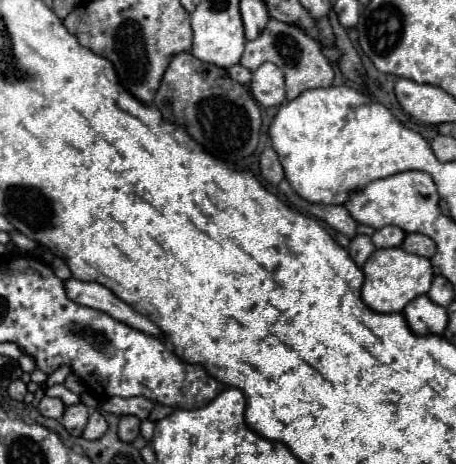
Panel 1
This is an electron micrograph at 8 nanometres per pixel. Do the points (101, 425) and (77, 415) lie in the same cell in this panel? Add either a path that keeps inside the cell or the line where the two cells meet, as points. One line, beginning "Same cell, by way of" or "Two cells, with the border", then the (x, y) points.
Two cells, with the border (82, 437), (83, 430), (86, 428), (92, 410)

